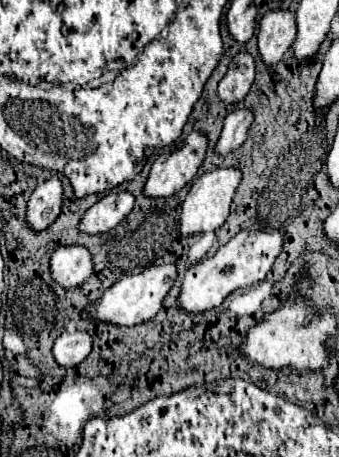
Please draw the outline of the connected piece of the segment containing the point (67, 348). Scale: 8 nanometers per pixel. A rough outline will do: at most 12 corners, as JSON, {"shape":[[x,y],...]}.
{"shape":[[62,332],[54,360],[62,368],[78,366],[92,350],[86,332]]}

